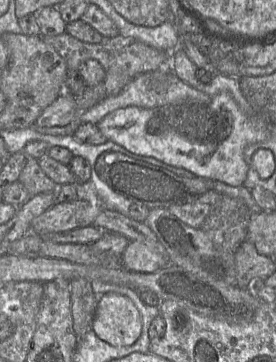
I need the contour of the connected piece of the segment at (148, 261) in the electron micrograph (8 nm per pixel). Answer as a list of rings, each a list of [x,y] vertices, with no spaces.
[[[130,241],[121,255],[124,268],[140,273],[154,273],[164,267],[164,256],[142,242]]]

